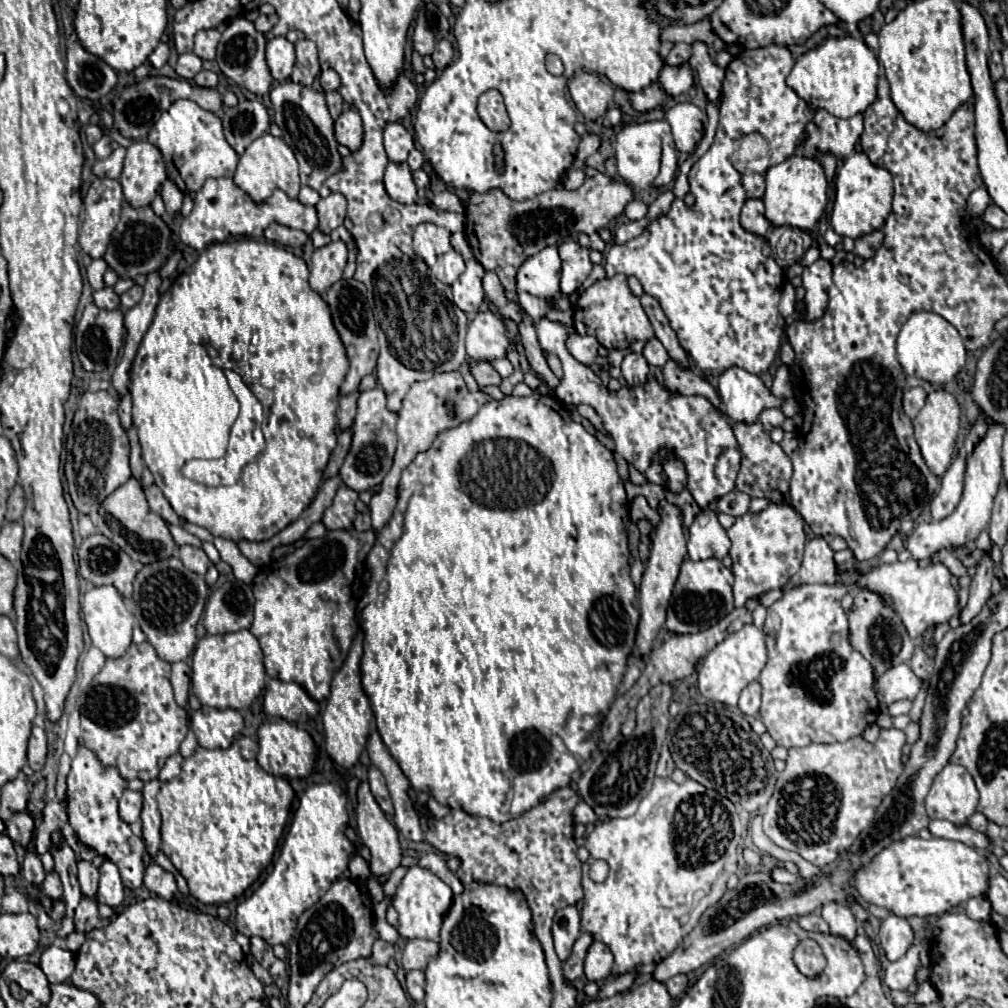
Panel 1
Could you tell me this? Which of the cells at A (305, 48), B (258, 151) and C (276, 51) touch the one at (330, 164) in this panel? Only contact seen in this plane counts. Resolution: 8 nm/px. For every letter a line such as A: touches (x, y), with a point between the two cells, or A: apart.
A: touches (300, 82)
B: touches (295, 159)
C: touches (282, 81)

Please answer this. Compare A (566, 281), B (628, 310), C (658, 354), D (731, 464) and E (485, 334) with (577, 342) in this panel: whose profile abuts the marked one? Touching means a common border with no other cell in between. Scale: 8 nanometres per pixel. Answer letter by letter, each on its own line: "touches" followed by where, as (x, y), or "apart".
A: apart
B: touches (587, 334)
C: apart
D: touches (571, 354)
E: apart

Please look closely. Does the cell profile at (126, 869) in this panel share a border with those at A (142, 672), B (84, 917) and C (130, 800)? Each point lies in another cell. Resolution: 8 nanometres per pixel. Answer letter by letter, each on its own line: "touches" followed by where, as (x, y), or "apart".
A: touches (104, 765)
B: apart
C: touches (118, 809)

